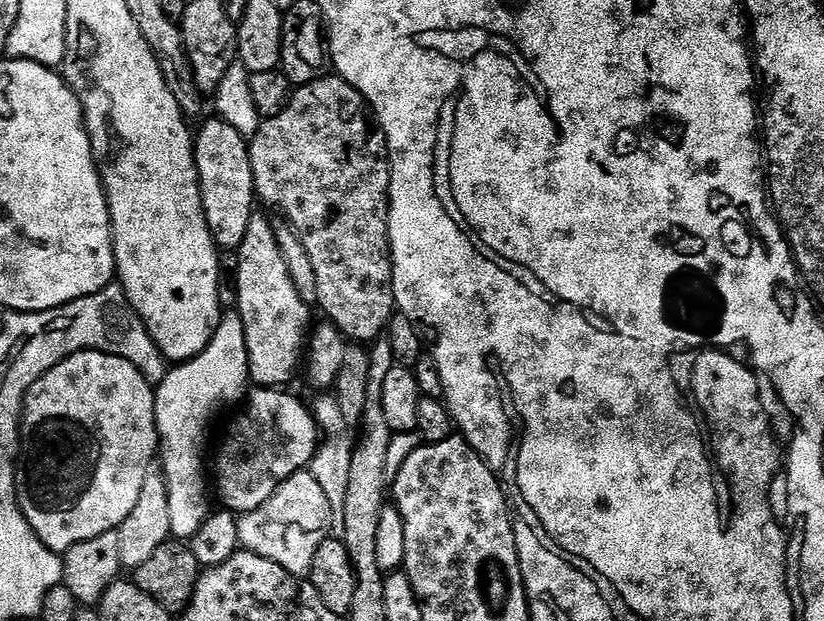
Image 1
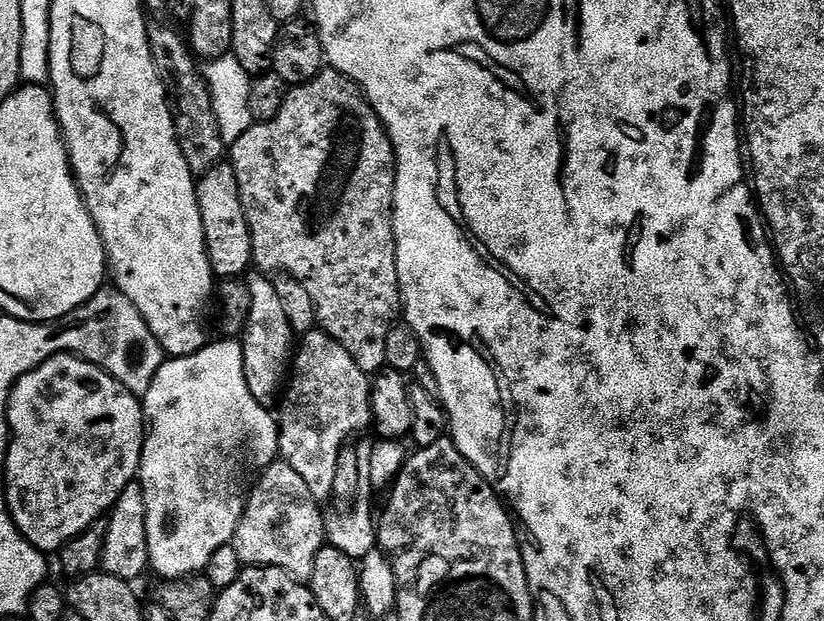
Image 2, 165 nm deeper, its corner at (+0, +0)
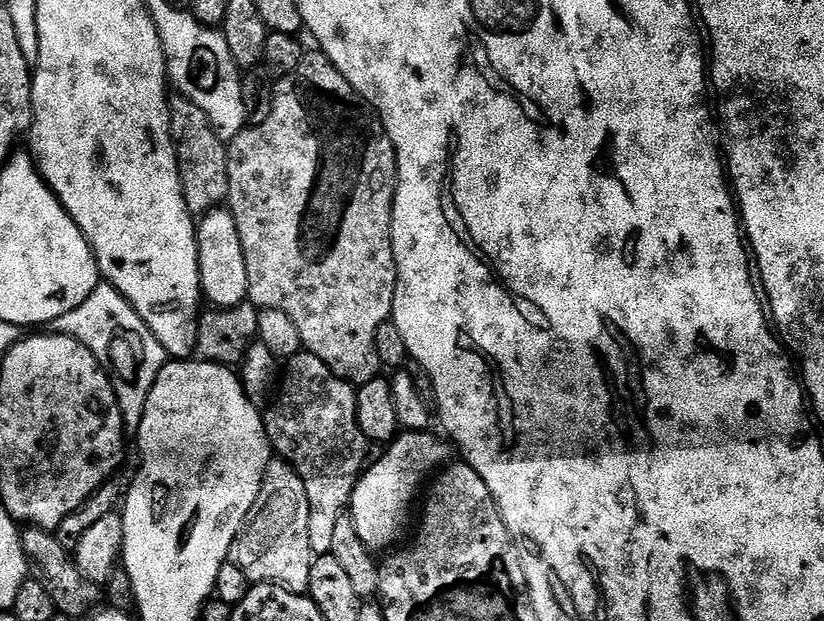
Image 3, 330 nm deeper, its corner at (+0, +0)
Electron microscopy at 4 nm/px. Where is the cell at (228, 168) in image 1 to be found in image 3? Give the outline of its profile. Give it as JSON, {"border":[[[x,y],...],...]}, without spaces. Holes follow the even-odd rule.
{"border":[[[221,206],[199,217],[196,226],[198,242],[198,266],[200,267],[200,290],[205,301],[216,308],[233,308],[248,300],[246,278],[246,254],[242,254],[242,238],[238,238],[238,226],[227,207]]]}

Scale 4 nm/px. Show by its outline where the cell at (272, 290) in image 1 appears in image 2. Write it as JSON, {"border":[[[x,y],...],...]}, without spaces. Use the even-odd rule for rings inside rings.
{"border":[[[249,275],[246,280],[250,290],[250,318],[242,333],[244,373],[246,386],[250,386],[250,394],[254,394],[254,398],[263,408],[271,409],[281,399],[290,375],[294,333],[282,310],[282,301],[278,298],[275,283],[267,275],[255,275]]]}

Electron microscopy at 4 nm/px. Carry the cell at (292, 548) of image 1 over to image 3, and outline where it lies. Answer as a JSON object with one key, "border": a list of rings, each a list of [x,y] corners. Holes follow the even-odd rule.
{"border":[[[279,458],[269,460],[262,486],[242,530],[234,538],[230,546],[229,561],[252,584],[277,584],[291,592],[307,593],[310,586],[310,566],[314,559],[314,553],[310,546],[310,502],[306,498],[306,486],[302,486],[302,478]]]}

